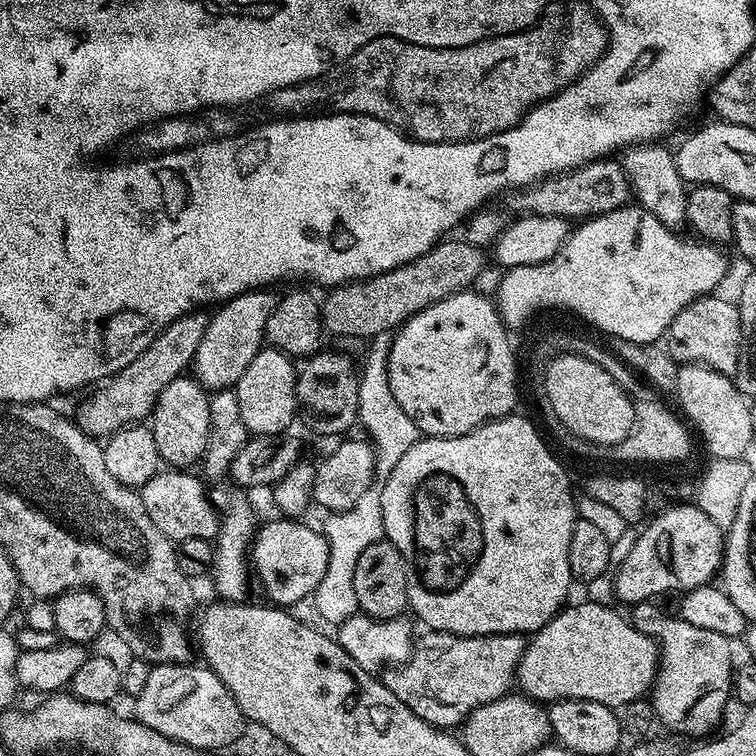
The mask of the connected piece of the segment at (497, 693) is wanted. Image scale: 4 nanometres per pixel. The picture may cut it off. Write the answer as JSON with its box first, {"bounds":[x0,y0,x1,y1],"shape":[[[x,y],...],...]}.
{"bounds":[391,630,526,730],"shape":[[[424,630],[415,637],[412,653],[402,665],[404,676],[391,681],[396,696],[426,722],[452,730],[478,706],[509,695],[526,643],[523,635],[459,636],[453,632]]]}

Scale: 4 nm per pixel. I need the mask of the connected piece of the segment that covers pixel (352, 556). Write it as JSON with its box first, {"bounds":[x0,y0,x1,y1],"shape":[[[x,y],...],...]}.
{"bounds":[313,332,421,626],"shape":[[[390,332],[378,333],[371,344],[366,360],[360,370],[359,382],[359,414],[357,419],[368,430],[369,439],[375,450],[375,477],[371,486],[354,502],[350,510],[329,513],[322,530],[330,546],[329,565],[325,577],[313,592],[316,598],[316,608],[321,621],[338,626],[349,616],[355,615],[359,608],[354,595],[354,571],[358,566],[359,555],[374,541],[383,539],[384,523],[382,522],[382,490],[385,489],[386,480],[398,464],[402,455],[410,450],[421,437],[421,431],[402,406],[398,404],[389,378],[389,356],[393,335]]]}

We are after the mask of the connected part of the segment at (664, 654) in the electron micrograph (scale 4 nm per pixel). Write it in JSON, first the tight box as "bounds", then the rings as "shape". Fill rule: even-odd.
{"bounds":[650,618,734,738],"shape":[[[679,618],[668,620],[660,628],[658,635],[658,663],[656,665],[656,678],[650,689],[650,699],[654,710],[658,714],[661,725],[669,733],[700,738],[719,722],[728,708],[728,700],[732,695],[732,673],[734,659],[729,637],[720,636],[714,630],[702,630],[702,626],[690,626],[690,622]]]}

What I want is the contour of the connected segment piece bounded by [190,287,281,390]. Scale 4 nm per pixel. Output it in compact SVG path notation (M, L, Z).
M271 287L256 288L252 292L238 294L232 300L223 301L209 317L206 330L202 334L202 342L198 342L198 350L190 365L191 375L206 390L232 388L246 374L246 366L254 362L254 358L265 347L264 331L266 318L279 302L281 293Z

